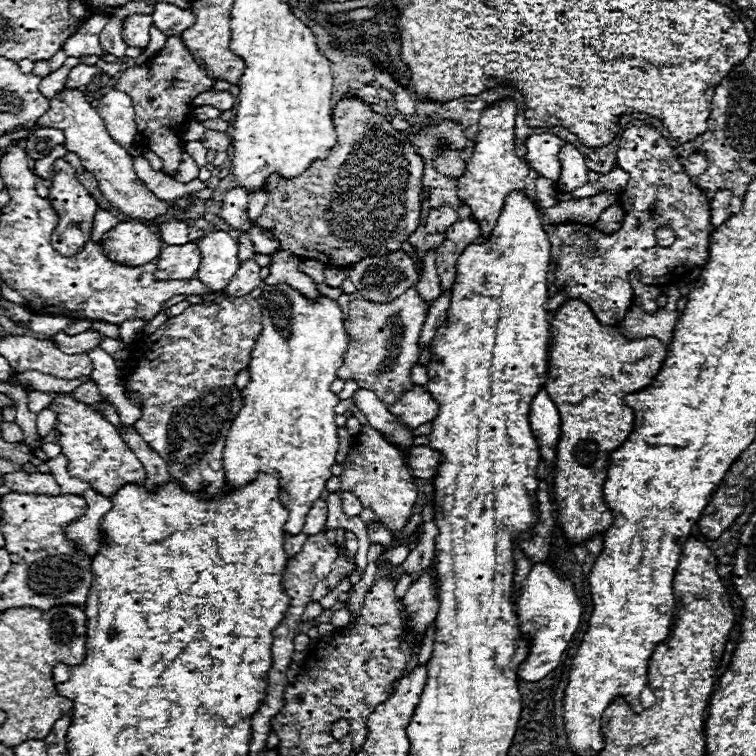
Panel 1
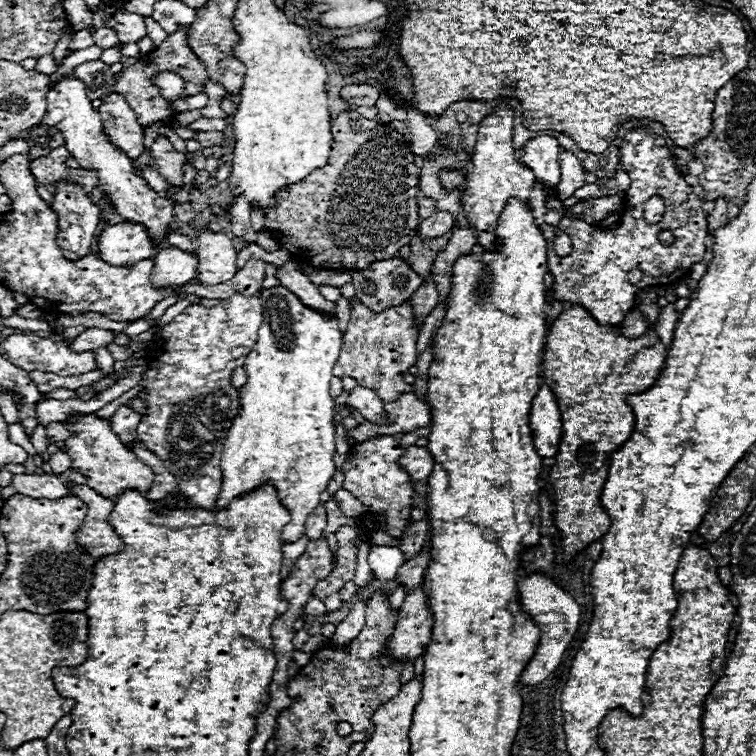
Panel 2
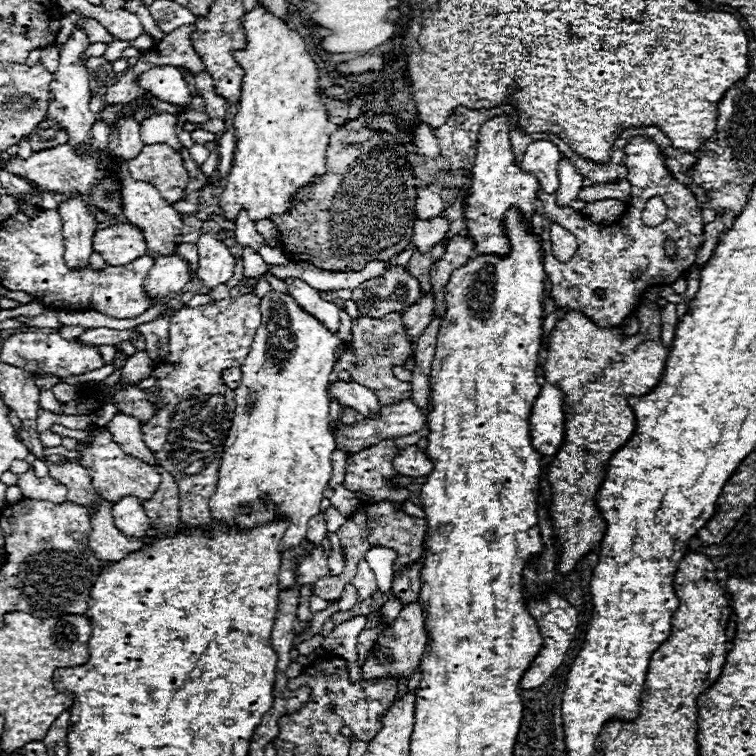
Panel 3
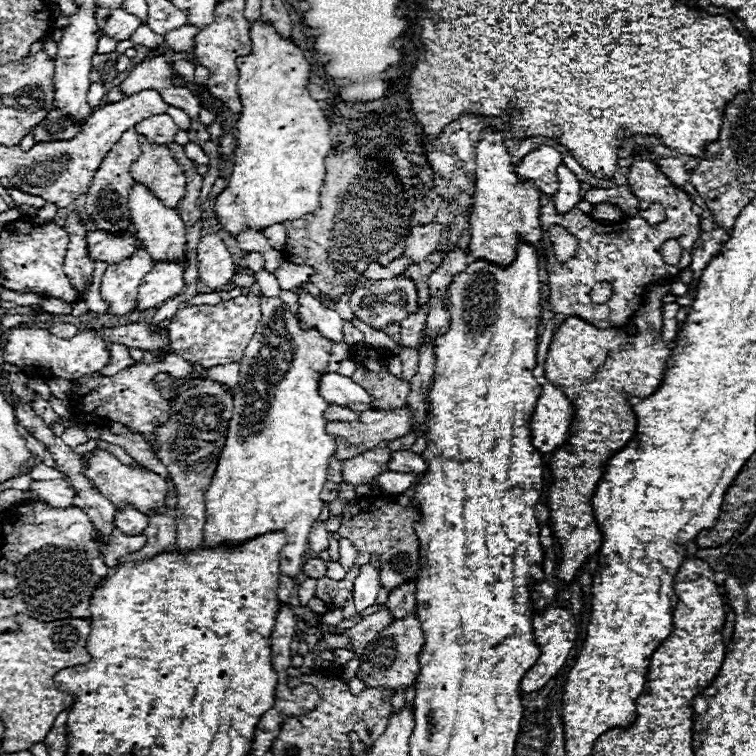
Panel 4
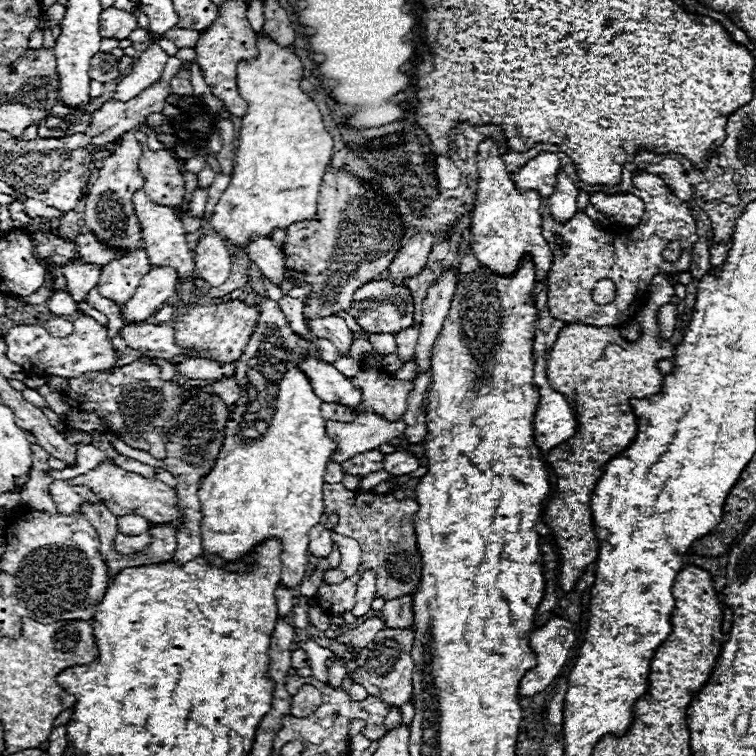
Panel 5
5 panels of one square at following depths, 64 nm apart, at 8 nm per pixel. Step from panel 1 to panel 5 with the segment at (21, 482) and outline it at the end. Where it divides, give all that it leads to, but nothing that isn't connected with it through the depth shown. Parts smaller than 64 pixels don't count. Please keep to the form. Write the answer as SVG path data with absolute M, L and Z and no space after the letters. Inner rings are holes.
M54 480L48 486L48 494L54 498L54 504L58 506L58 512L72 514L80 512L80 502L82 500L96 500L96 494L88 486L72 486L64 480Z

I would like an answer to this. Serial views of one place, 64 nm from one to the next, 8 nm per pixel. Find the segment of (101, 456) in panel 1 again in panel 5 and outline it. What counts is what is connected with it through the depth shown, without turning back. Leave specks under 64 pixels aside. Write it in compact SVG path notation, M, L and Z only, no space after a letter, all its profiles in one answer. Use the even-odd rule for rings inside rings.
M102 462L102 464L92 468L84 476L86 476L86 480L90 476L90 480L92 480L90 490L94 490L94 494L98 494L102 500L106 500L108 508L116 516L124 516L124 514L130 514L130 512L138 510L138 514L144 516L150 524L164 524L164 522L168 522L172 526L178 526L180 514L178 514L178 506L176 506L176 492L174 492L174 488L166 486L158 478L144 478L144 476L140 476L136 472L122 470L114 462Z

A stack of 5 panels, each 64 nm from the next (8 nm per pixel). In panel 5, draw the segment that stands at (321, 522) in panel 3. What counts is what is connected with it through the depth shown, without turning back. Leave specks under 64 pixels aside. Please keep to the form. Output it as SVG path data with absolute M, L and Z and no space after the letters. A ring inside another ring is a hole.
M318 524L318 526L314 526L314 530L310 530L308 552L314 556L328 556L332 552L330 530L326 530L324 524Z

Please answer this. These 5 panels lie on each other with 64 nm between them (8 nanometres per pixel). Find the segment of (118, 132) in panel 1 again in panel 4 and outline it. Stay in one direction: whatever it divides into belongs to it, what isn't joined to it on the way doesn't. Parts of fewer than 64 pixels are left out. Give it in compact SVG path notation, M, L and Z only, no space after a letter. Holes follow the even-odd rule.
M130 126L130 130L122 132L122 138L118 138L118 142L110 148L110 154L106 154L106 158L102 160L102 166L98 168L94 182L86 194L86 214L90 216L92 222L98 224L100 230L110 230L110 232L118 232L118 230L128 230L132 228L130 224L130 210L128 210L128 190L134 184L134 178L130 176L130 164L140 156L140 142L138 142L138 132L134 126Z

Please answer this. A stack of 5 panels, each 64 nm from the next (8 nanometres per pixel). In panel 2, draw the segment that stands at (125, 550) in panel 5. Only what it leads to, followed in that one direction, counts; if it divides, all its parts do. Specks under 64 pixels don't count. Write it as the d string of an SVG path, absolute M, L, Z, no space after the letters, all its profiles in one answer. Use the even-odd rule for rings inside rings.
M66 484L66 488L68 488L68 494L76 494L88 506L86 526L82 526L82 530L78 530L78 534L76 534L78 544L94 558L122 550L122 546L124 546L122 540L118 540L112 526L108 524L108 516L114 508L114 502L108 498L102 498L90 486Z

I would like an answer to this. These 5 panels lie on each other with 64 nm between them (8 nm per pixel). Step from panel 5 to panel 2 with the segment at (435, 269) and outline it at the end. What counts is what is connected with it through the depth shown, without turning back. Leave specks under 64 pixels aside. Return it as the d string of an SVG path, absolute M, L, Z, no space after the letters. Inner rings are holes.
M416 234L410 240L412 254L410 254L408 262L410 262L412 270L426 280L428 274L430 274L430 266L434 262L436 254L446 246L446 242L448 242L448 236L440 236L440 238L432 238L430 242L422 242L422 238Z

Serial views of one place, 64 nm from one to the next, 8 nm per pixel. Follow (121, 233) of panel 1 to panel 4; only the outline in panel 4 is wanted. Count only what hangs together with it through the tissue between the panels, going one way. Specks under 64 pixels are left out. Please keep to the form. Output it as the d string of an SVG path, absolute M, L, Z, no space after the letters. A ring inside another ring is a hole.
M104 230L90 232L86 236L86 242L88 242L90 258L98 258L98 260L104 260L108 264L122 262L122 260L130 258L142 246L132 232L106 234Z

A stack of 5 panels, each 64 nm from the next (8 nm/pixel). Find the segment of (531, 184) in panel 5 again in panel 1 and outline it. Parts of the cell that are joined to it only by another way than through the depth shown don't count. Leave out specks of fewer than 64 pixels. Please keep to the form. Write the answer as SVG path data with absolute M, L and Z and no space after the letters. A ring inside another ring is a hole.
M546 132L546 134L532 134L528 136L528 140L524 142L526 144L526 160L528 160L528 166L538 172L540 176L546 176L550 180L558 180L560 178L560 160L558 160L558 154L560 154L560 148L562 148L562 142L558 136Z

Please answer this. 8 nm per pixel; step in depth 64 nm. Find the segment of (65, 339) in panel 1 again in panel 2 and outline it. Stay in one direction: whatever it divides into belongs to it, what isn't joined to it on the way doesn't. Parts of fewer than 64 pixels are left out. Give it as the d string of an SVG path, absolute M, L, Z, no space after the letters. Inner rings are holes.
M88 328L86 332L82 332L80 336L66 340L68 346L72 350L96 350L100 346L106 346L110 342L114 342L114 336L110 330L102 330L102 328Z

